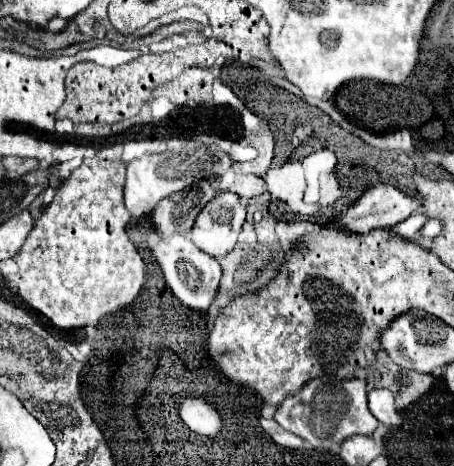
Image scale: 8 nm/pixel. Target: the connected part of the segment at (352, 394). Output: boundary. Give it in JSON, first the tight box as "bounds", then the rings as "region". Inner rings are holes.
{"bounds":[274,377,378,449],"region":[[[318,377],[310,381],[298,395],[286,399],[274,419],[286,431],[302,437],[314,449],[330,449],[336,443],[342,443],[350,435],[372,435],[378,427],[376,417],[370,413],[366,405],[366,381],[364,379],[350,379],[342,381],[338,377]],[[316,423],[330,423],[330,431],[324,431],[326,425]]]}

